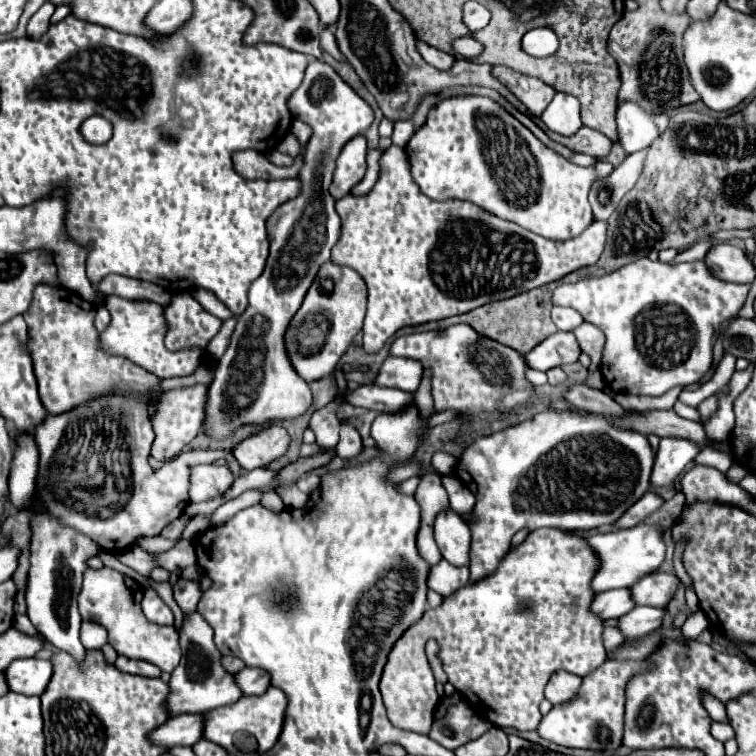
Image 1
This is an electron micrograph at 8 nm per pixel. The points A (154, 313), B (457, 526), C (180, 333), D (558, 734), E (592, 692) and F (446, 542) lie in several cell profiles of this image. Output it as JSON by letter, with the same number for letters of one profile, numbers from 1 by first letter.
{"A":1,"B":2,"C":3,"D":4,"E":4,"F":2}

